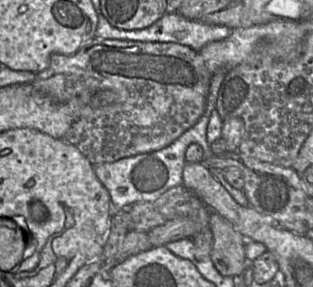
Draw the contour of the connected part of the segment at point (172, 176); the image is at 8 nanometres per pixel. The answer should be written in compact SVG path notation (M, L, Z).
M218 69L212 74L203 115L171 144L157 151L137 154L115 162L94 165L97 178L110 193L112 209L127 209L137 202L155 201L170 188L181 185L183 183L183 167L186 163L185 151L190 144L196 143L201 146L204 160L212 156L213 152L206 139L207 123L211 112L215 109L218 90L228 70Z

